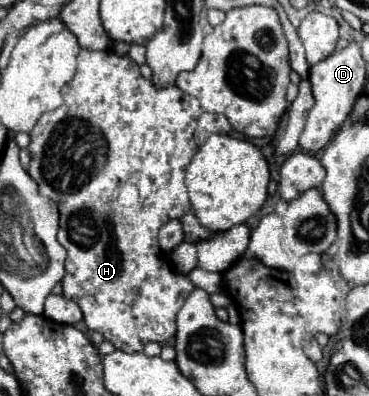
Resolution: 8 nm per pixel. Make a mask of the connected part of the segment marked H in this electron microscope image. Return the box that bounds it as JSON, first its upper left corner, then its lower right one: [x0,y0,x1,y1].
[28,49,202,353]

